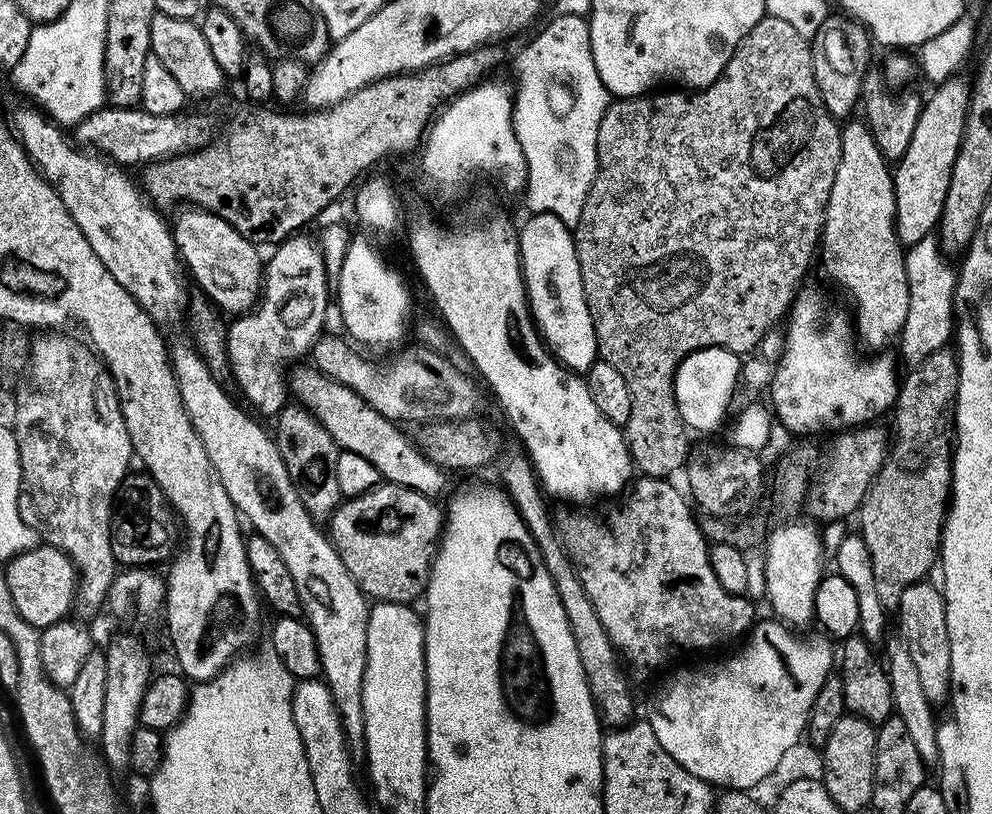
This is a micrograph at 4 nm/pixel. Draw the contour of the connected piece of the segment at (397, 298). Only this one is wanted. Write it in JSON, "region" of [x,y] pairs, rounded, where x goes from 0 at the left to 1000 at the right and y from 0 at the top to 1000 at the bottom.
{"region":[[[367,290],[351,296],[351,311],[347,314],[343,337],[337,346],[337,369],[343,372],[343,393],[348,403],[346,407],[360,424],[399,423],[406,415],[407,397],[415,378],[411,349]]]}

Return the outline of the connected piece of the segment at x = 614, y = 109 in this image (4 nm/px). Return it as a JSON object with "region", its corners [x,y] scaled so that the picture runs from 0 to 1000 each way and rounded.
{"region":[[[773,17],[758,33],[752,47],[748,47],[736,76],[732,76],[728,91],[716,106],[701,111],[665,111],[660,115],[621,120],[614,127],[611,140],[607,140],[607,150],[603,155],[599,224],[591,238],[587,268],[583,268],[579,281],[579,294],[590,369],[598,391],[604,441],[620,450],[627,464],[631,464],[631,474],[635,474],[635,518],[631,523],[631,539],[642,581],[677,587],[684,575],[686,579],[691,574],[695,564],[696,531],[683,504],[677,468],[681,463],[681,451],[706,428],[729,425],[743,435],[761,434],[766,426],[766,416],[798,377],[803,354],[811,348],[810,338],[815,328],[821,324],[827,286],[831,284],[831,259],[837,243],[837,229],[841,229],[841,214],[845,214],[845,194],[849,189],[847,158],[848,154],[834,138],[829,115],[826,114],[821,76],[818,75],[817,50],[808,47],[808,42],[804,42],[804,37],[797,34],[793,27]]]}

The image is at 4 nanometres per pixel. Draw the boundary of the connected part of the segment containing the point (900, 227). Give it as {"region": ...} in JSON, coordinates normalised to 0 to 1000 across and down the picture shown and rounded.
{"region":[[[965,91],[957,96],[950,103],[943,104],[941,115],[936,123],[930,124],[927,139],[925,140],[925,155],[921,155],[921,165],[917,170],[917,179],[913,179],[913,189],[901,201],[901,215],[899,222],[901,224],[901,243],[903,244],[903,286],[907,294],[907,299],[912,302],[918,302],[929,297],[929,292],[941,289],[945,284],[948,264],[952,257],[952,249],[954,248],[954,233],[958,233],[958,214],[962,209],[962,194],[966,194],[966,179],[970,174],[970,165],[972,163],[972,156],[974,155],[974,140],[976,139],[976,131],[978,130],[978,120],[980,119],[980,111],[975,97],[971,98],[971,92]]]}

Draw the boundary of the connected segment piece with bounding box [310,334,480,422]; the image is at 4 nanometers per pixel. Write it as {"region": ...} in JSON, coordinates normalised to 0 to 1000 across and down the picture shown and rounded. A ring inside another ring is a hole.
{"region":[[[324,412],[323,416],[315,425],[313,434],[314,446],[325,459],[353,474],[367,490],[374,496],[379,505],[384,506],[391,516],[408,518],[407,516],[423,516],[419,518],[439,518],[442,516],[470,516],[481,510],[484,501],[484,482],[480,478],[481,468],[471,461],[471,456],[459,453],[454,445],[442,434],[424,425],[414,425],[404,437],[395,437],[387,448],[382,452],[375,442],[362,437],[360,429],[346,412],[331,413]]]}

